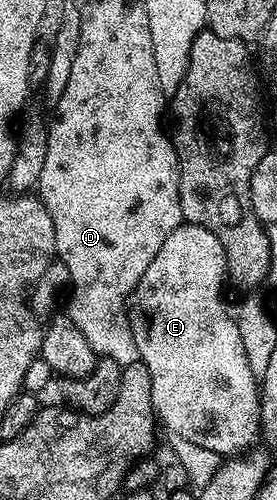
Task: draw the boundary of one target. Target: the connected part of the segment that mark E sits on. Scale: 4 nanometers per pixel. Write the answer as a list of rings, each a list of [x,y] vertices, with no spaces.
[[[184,223],[173,231],[173,235],[169,235],[169,239],[165,239],[161,251],[157,251],[153,263],[149,263],[145,275],[135,285],[129,312],[131,315],[133,339],[137,343],[139,360],[142,361],[144,367],[149,371],[155,416],[161,422],[162,428],[164,425],[169,432],[175,433],[171,435],[174,435],[188,446],[194,447],[196,445],[197,448],[208,449],[211,453],[227,453],[223,455],[243,455],[250,450],[247,448],[255,440],[258,442],[261,437],[259,427],[259,385],[254,379],[253,372],[250,371],[249,359],[246,358],[245,348],[242,346],[241,335],[238,334],[238,328],[235,326],[234,316],[229,312],[229,305],[227,309],[222,295],[219,294],[223,289],[223,273],[225,274],[226,269],[227,256],[217,239],[217,235],[213,235],[208,229],[203,228],[202,225],[188,225]]]

